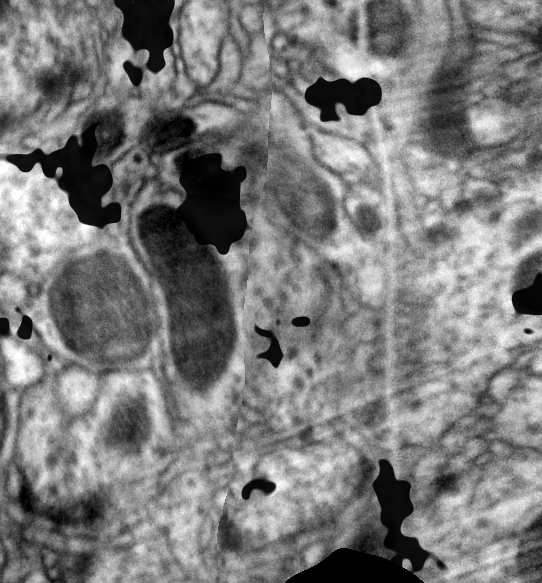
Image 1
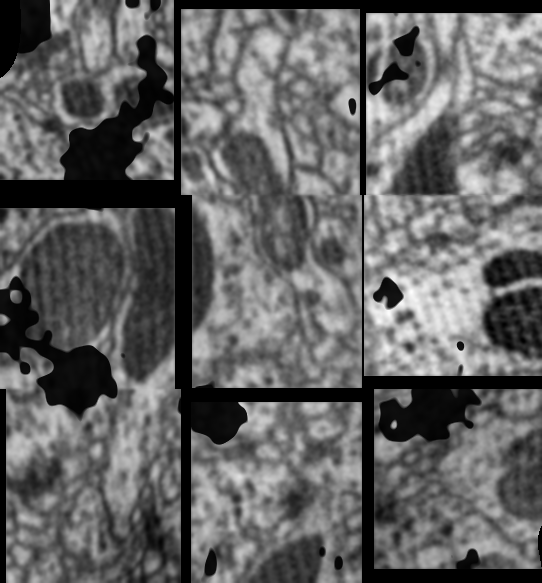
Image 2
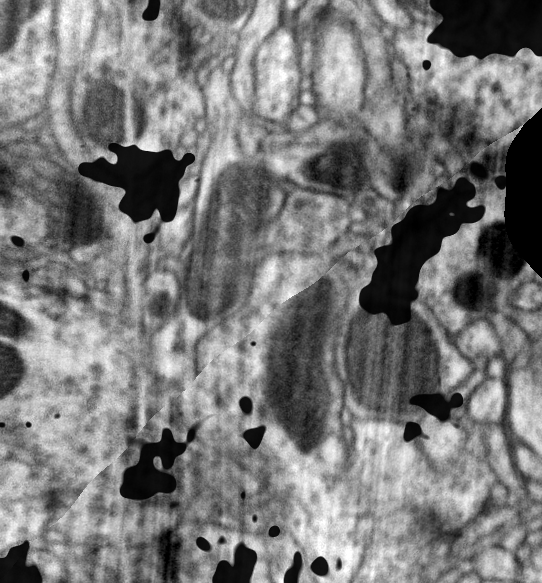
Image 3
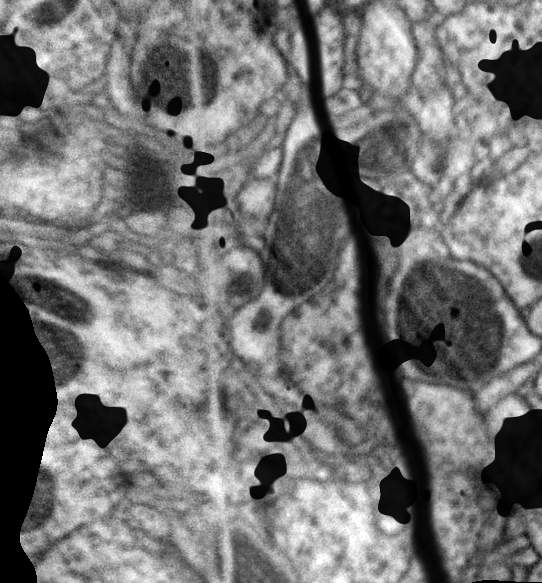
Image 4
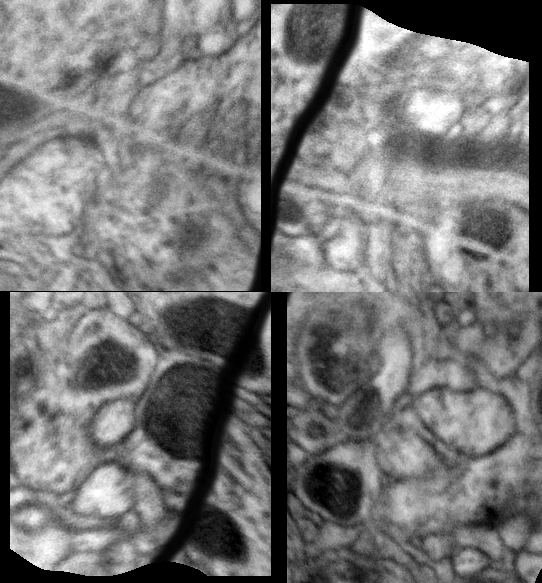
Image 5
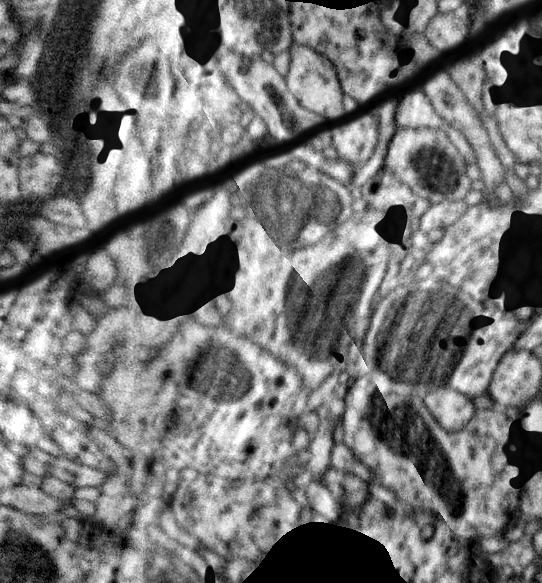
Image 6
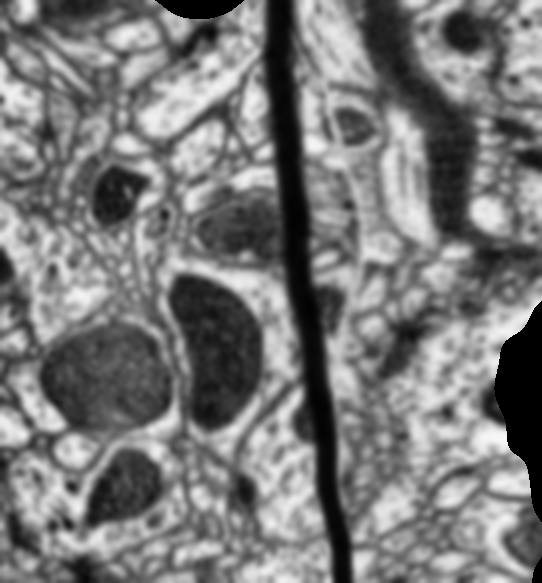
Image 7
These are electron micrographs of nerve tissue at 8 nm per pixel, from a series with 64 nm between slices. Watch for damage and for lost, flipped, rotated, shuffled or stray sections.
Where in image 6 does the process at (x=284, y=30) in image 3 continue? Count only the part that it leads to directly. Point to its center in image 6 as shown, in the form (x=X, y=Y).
(x=312, y=83)

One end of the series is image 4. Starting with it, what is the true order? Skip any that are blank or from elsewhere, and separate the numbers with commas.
4, 3, 2, 1, 5, 7, 6

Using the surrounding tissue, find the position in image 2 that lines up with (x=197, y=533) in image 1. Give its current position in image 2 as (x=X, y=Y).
(x=132, y=508)

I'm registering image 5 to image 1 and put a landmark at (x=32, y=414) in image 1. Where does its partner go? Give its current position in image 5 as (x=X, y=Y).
(x=60, y=476)

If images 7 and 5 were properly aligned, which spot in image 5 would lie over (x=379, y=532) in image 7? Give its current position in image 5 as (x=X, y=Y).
(x=155, y=90)

